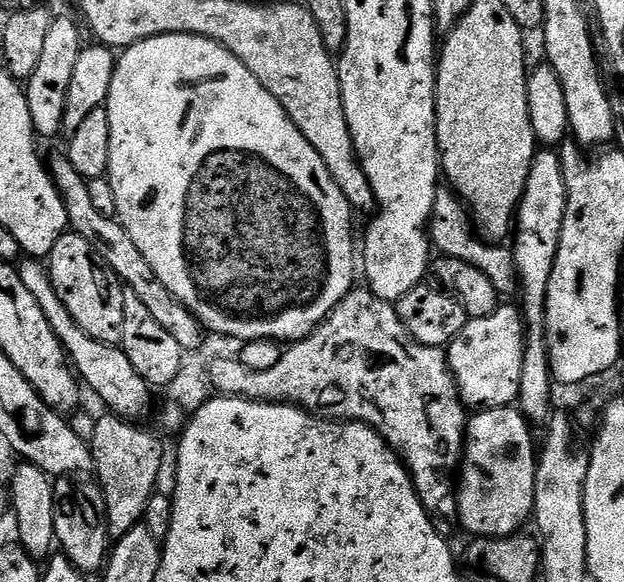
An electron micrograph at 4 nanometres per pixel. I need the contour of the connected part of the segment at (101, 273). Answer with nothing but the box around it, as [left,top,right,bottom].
[48,231,124,345]

